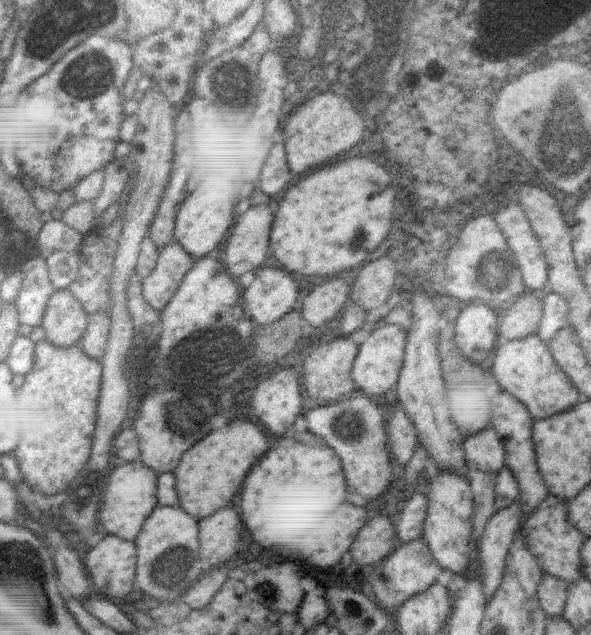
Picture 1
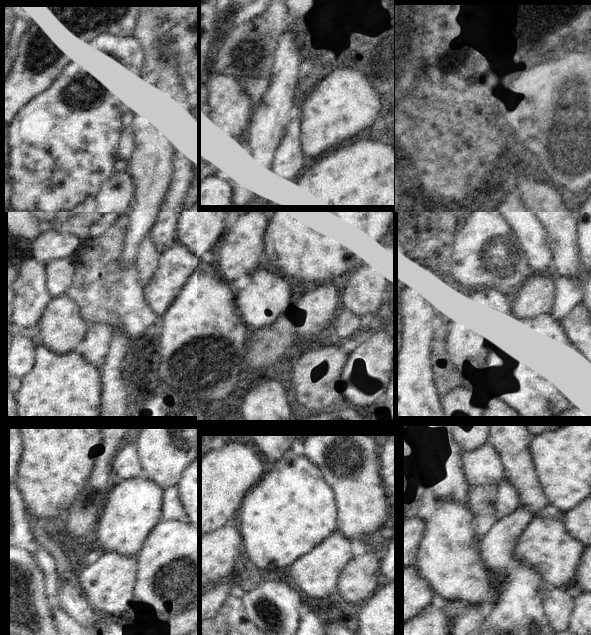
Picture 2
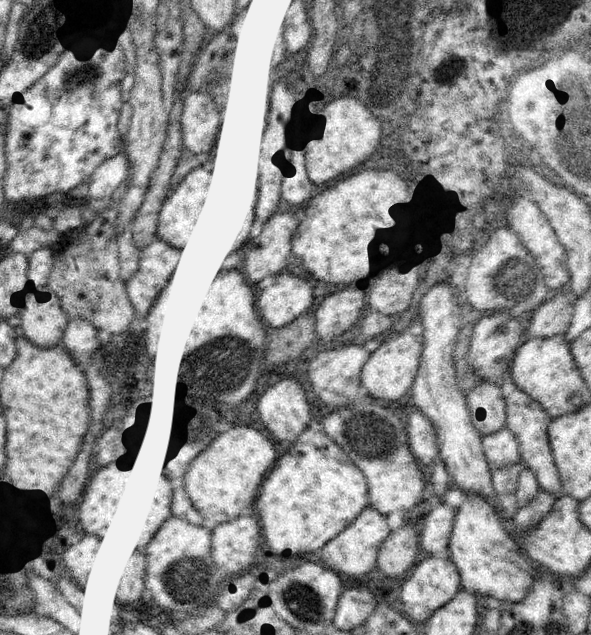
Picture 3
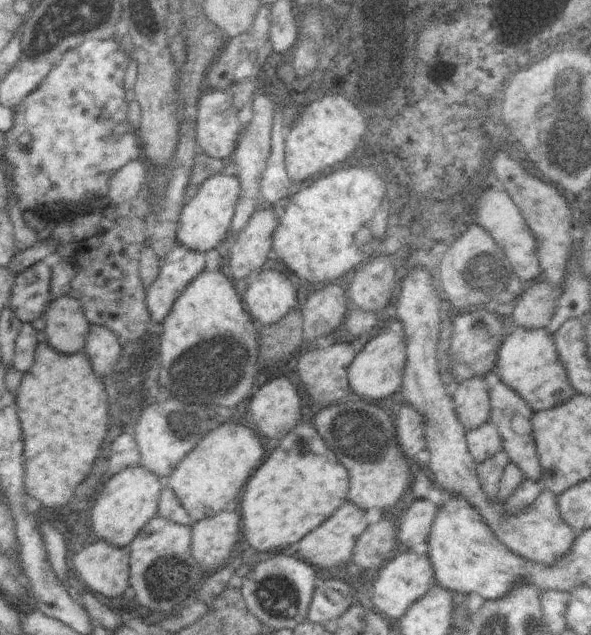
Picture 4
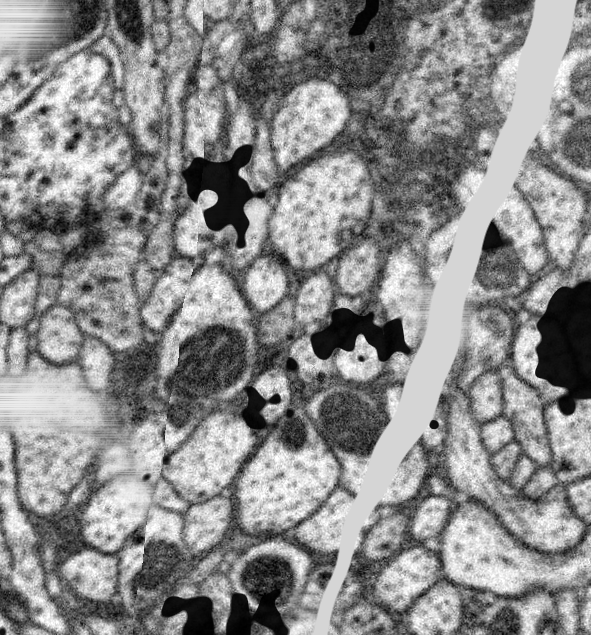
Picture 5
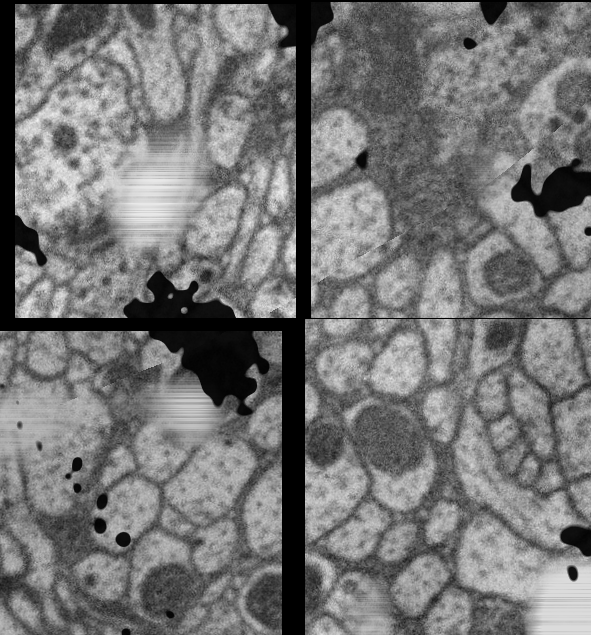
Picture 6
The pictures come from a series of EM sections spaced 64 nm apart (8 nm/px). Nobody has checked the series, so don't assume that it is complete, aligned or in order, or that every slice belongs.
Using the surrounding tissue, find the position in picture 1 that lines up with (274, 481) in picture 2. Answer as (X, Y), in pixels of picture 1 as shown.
(277, 459)

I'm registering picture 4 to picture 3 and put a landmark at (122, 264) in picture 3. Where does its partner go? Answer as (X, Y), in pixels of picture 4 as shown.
(142, 269)

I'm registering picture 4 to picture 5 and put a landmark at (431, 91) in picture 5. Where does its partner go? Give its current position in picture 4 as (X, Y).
(446, 108)

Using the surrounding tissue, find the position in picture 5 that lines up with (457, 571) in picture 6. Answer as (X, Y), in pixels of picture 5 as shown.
(447, 569)

